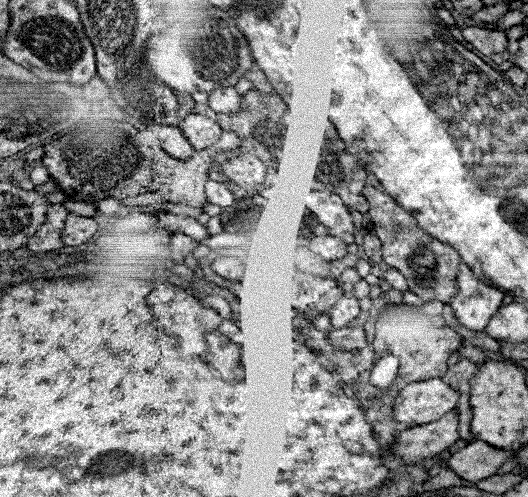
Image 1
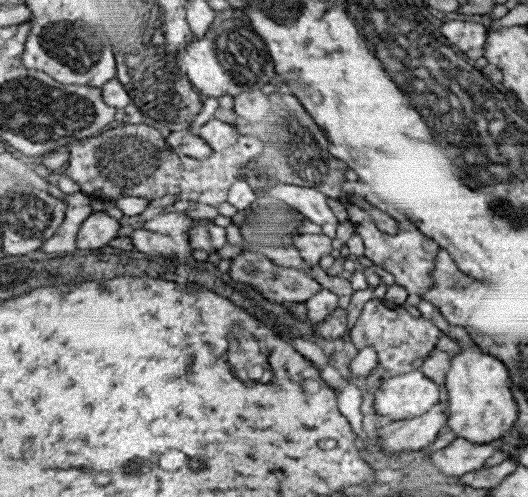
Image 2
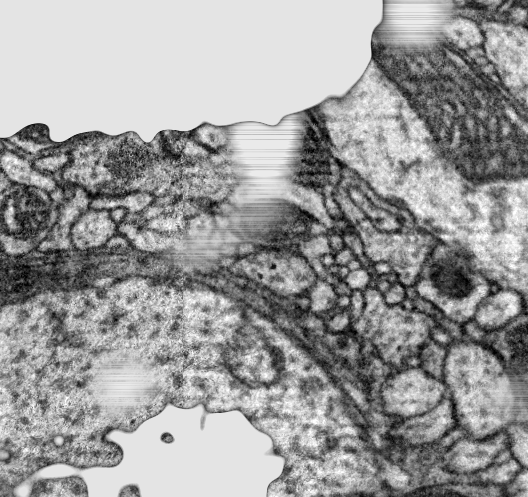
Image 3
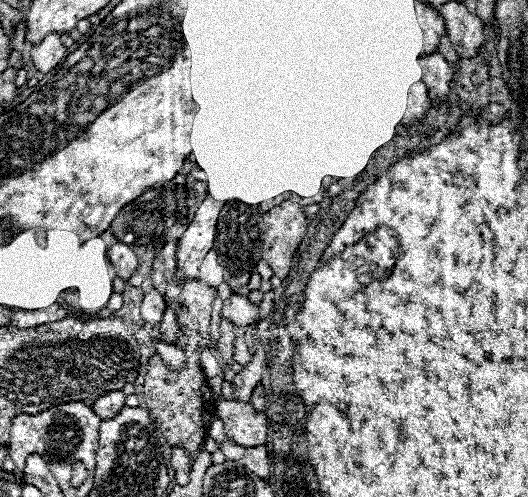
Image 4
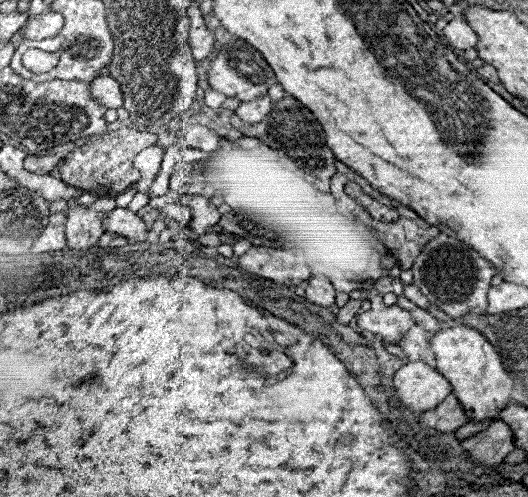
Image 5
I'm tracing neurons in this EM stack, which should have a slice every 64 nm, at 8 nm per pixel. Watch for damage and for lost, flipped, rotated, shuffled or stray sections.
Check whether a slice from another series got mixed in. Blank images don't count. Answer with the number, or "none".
none

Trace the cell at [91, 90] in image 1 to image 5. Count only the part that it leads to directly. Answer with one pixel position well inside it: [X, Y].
[105, 91]

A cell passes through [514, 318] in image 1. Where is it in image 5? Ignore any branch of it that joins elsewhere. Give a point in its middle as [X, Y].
[506, 297]

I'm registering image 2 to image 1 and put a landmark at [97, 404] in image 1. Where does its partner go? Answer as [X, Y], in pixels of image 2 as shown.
[120, 407]

